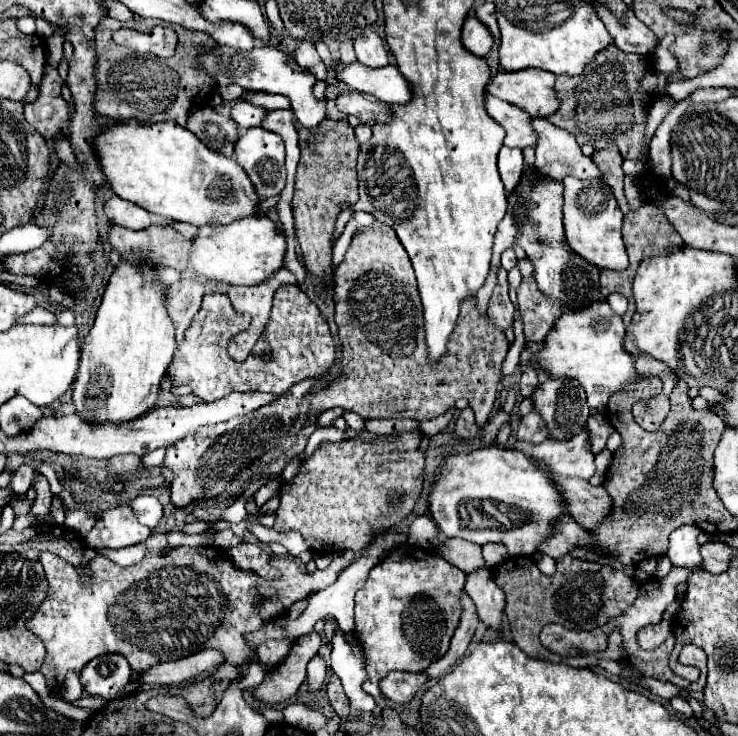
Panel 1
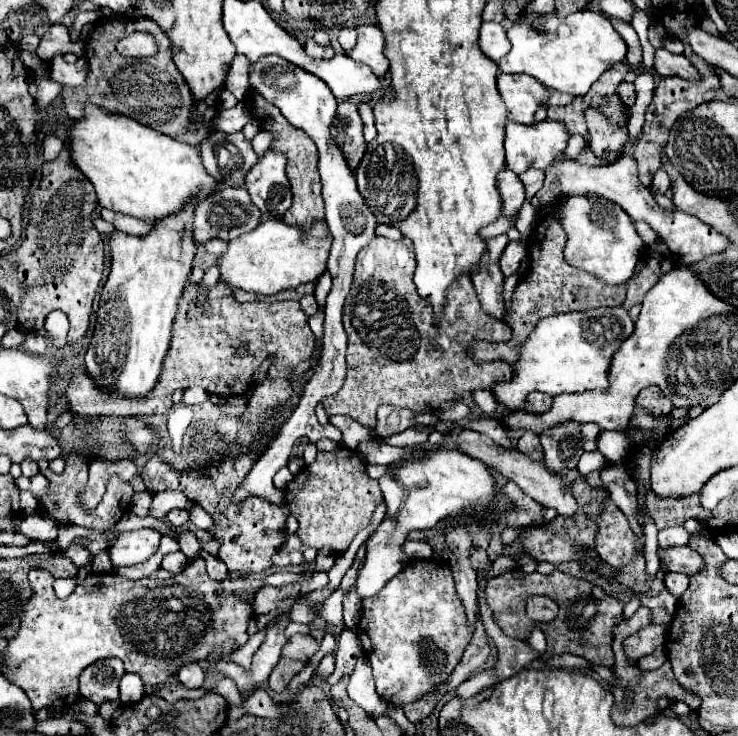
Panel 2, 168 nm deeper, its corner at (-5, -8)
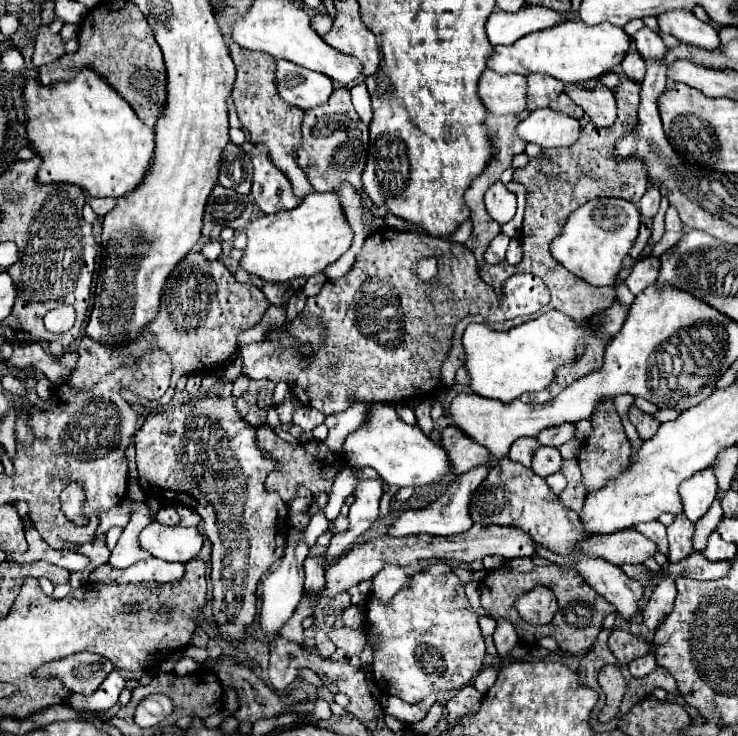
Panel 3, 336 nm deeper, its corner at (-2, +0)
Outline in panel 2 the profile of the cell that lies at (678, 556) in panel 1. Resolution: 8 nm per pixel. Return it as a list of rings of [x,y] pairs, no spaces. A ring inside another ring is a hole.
[[[666,573],[664,585],[676,599],[680,599],[682,593],[688,589],[688,575],[684,575],[684,573]]]

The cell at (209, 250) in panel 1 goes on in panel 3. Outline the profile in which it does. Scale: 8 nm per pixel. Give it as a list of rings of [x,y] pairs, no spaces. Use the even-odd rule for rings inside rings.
[[[311,193],[301,201],[299,207],[291,211],[263,215],[251,221],[245,233],[247,247],[239,267],[271,283],[283,283],[301,275],[311,277],[323,273],[325,267],[337,261],[353,241],[353,231],[341,213],[337,197],[331,193]]]

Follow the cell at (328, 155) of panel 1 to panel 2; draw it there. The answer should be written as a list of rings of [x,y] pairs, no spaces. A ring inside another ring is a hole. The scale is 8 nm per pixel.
[[[254,89],[248,91],[246,105],[248,105],[250,115],[256,119],[258,127],[274,135],[270,149],[274,149],[286,157],[286,175],[288,175],[294,199],[292,199],[292,207],[284,215],[284,221],[288,225],[300,225],[304,229],[308,229],[314,221],[322,221],[324,219],[324,201],[322,201],[320,175],[318,175],[318,167],[316,167],[318,151],[316,151],[314,141],[302,129],[296,129],[294,125],[290,125],[284,119],[284,115],[280,113],[280,109],[276,109],[272,103],[268,103],[264,97],[260,97],[260,93],[256,93]]]

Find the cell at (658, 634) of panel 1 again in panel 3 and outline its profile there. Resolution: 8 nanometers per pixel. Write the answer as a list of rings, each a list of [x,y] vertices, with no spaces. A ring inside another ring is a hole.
[[[647,653],[647,655],[643,655],[643,657],[629,663],[629,671],[631,671],[633,677],[645,677],[651,671],[655,671],[655,667],[657,667],[657,661],[651,653]]]

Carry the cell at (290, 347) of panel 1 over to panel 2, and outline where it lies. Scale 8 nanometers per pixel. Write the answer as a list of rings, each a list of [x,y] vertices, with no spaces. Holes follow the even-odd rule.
[[[218,281],[214,287],[204,287],[202,283],[188,283],[178,301],[176,321],[172,325],[172,341],[168,357],[164,361],[164,371],[160,381],[154,385],[148,397],[140,401],[128,401],[126,397],[112,397],[112,393],[100,393],[96,381],[88,377],[84,367],[72,373],[70,385],[66,387],[68,407],[76,415],[166,415],[172,409],[172,393],[176,389],[186,389],[198,385],[210,395],[218,397],[236,397],[250,391],[252,377],[256,367],[272,357],[268,377],[288,379],[292,369],[312,357],[316,337],[306,323],[306,315],[300,309],[298,301],[282,303],[238,303],[234,293],[224,281]],[[246,345],[246,355],[240,355],[240,347]]]

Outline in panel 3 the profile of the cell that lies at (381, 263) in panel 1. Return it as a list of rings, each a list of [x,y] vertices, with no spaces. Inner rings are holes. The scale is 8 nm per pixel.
[[[383,227],[379,229],[377,233],[369,235],[363,243],[363,249],[361,253],[357,255],[357,261],[351,269],[351,273],[347,273],[345,277],[341,279],[331,279],[323,285],[321,293],[315,295],[315,297],[309,297],[307,299],[307,305],[303,309],[303,313],[289,325],[289,331],[299,339],[297,345],[291,345],[289,349],[273,349],[269,343],[249,343],[249,345],[243,345],[241,351],[243,351],[243,375],[251,377],[251,379],[269,379],[269,381],[287,381],[291,387],[293,387],[293,393],[309,407],[315,407],[319,409],[321,413],[325,415],[333,415],[333,413],[339,413],[339,411],[345,411],[347,407],[351,407],[353,403],[357,401],[365,401],[365,403],[401,403],[401,401],[409,401],[409,399],[423,399],[423,397],[431,397],[439,391],[441,387],[441,367],[445,363],[445,357],[449,355],[449,349],[451,349],[451,337],[453,337],[453,329],[457,325],[459,319],[467,317],[467,315],[481,315],[485,321],[489,323],[503,323],[507,319],[513,319],[513,317],[519,317],[519,315],[535,315],[539,311],[543,311],[549,303],[549,291],[545,289],[545,283],[539,279],[539,277],[533,277],[533,275],[513,275],[509,277],[507,281],[507,287],[505,287],[505,299],[499,301],[493,287],[489,287],[481,277],[479,277],[479,271],[477,271],[477,261],[473,257],[473,253],[463,245],[463,243],[455,243],[455,241],[445,241],[445,239],[435,239],[435,237],[429,237],[429,235],[423,235],[423,233],[415,233],[415,231],[397,231],[397,229],[389,229],[389,227]],[[429,255],[435,255],[439,259],[439,279],[433,279],[429,283],[423,283],[423,281],[417,281],[417,277],[413,277],[413,271],[411,267],[417,263],[417,259],[421,257],[429,257]],[[303,343],[311,343],[313,347],[313,363],[309,365],[309,369],[299,369],[299,347]],[[333,353],[339,361],[339,369],[333,371],[331,375],[331,369],[329,369],[329,359],[327,355]]]

